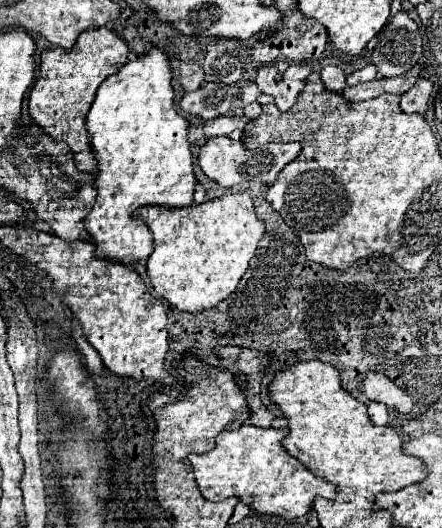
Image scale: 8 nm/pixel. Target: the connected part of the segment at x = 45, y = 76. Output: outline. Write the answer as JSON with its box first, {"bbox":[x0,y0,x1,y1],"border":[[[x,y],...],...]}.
{"bbox":[30,28,128,172],"border":[[[104,28],[86,30],[78,36],[78,42],[72,50],[62,48],[48,48],[40,54],[40,68],[38,78],[30,90],[30,116],[38,126],[46,130],[56,140],[62,140],[70,146],[74,154],[76,168],[80,172],[94,172],[96,160],[90,148],[88,130],[86,130],[86,114],[92,106],[98,86],[112,74],[116,74],[128,62],[128,46],[122,38],[114,32]]]}

